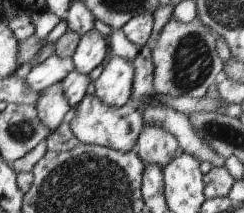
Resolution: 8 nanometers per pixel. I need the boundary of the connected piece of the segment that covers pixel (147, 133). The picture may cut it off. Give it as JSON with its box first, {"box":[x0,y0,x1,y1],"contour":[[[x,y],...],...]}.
{"box":[134,125,182,170],"contour":[[[144,125],[134,147],[144,164],[156,165],[160,170],[182,152],[173,134],[155,126]]]}

